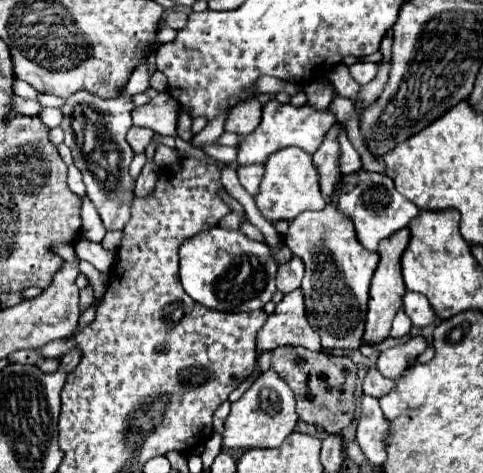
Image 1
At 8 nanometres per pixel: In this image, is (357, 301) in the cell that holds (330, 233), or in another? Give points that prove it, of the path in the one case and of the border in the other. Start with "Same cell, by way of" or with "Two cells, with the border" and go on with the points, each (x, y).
Same cell, by way of (360, 299)

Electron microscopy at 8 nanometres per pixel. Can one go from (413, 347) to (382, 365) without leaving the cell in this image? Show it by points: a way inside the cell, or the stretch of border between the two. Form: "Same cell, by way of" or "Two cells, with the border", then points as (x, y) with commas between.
Same cell, by way of (398, 356)

